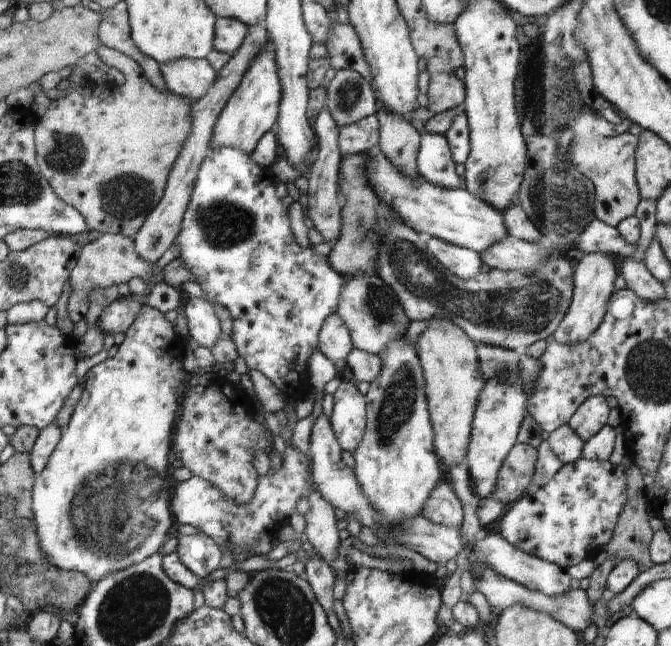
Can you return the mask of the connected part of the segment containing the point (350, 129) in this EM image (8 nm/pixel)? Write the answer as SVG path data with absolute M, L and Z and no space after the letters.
M376 114L358 120L350 126L339 127L338 148L342 154L342 160L346 156L366 154L379 144L379 120Z

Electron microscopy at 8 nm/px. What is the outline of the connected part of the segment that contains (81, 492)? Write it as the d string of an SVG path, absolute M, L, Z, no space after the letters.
M144 304L124 335L114 357L95 365L84 376L82 396L68 426L61 429L60 442L46 468L38 475L33 498L42 548L50 556L50 564L85 573L94 584L106 574L132 567L158 553L172 524L166 458L174 412L184 392L180 384L182 358L178 360L176 354L178 334L158 309Z

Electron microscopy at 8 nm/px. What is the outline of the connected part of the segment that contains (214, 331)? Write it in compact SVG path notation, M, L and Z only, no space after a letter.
M185 297L181 309L188 319L189 336L198 342L199 346L212 348L220 335L219 318L214 313L214 305L206 299Z

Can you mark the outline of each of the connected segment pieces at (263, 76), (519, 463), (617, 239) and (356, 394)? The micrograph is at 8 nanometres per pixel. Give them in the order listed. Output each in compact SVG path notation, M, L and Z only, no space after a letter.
M270 40L265 50L254 60L253 66L246 71L245 78L229 99L228 106L221 112L213 132L213 148L237 148L251 156L257 144L270 130L275 129L284 89L280 77L274 44Z
M517 442L501 466L500 479L493 492L494 500L504 506L517 502L526 492L526 486L536 474L536 450L533 445Z
M595 218L578 239L578 248L576 249L579 252L604 252L616 257L629 258L637 251L637 248L636 244L626 241L616 227L612 228Z
M342 381L333 394L334 408L329 416L338 444L344 451L354 454L365 436L366 400L350 381Z

